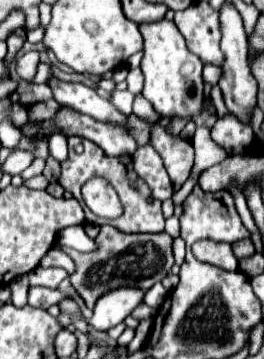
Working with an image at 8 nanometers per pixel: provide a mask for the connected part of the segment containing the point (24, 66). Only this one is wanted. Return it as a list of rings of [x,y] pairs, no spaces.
[[[26,52],[20,58],[16,58],[16,72],[22,80],[30,82],[36,74],[36,66],[38,66],[38,52]]]

